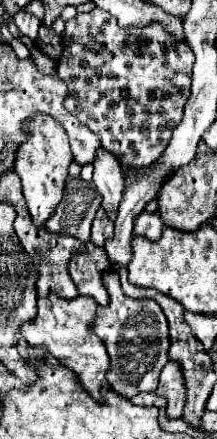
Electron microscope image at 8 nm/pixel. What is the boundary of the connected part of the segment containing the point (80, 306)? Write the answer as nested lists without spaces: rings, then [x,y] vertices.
[[[55,294],[49,298],[39,298],[37,302],[39,314],[33,322],[27,322],[21,326],[23,338],[35,346],[45,348],[51,356],[59,358],[63,366],[73,370],[81,376],[81,384],[85,390],[97,398],[97,402],[105,402],[101,390],[111,388],[107,382],[109,372],[109,354],[105,350],[105,344],[93,334],[93,322],[95,322],[95,302],[89,296],[79,296],[73,300],[57,298]]]

